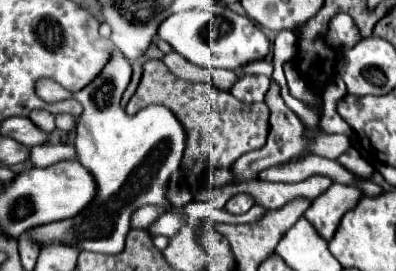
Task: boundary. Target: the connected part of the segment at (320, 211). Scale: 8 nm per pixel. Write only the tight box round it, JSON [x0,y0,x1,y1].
[304,184,364,240]

